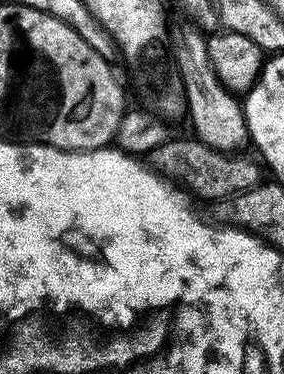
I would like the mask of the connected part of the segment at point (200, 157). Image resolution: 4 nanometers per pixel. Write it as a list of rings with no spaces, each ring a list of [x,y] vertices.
[[[172,137],[151,150],[150,163],[159,174],[183,185],[193,196],[201,195],[204,199],[228,201],[233,195],[241,195],[244,191],[260,186],[262,182],[261,164],[255,158],[252,160],[250,156],[244,154],[248,153],[219,151],[195,137],[189,139]]]

